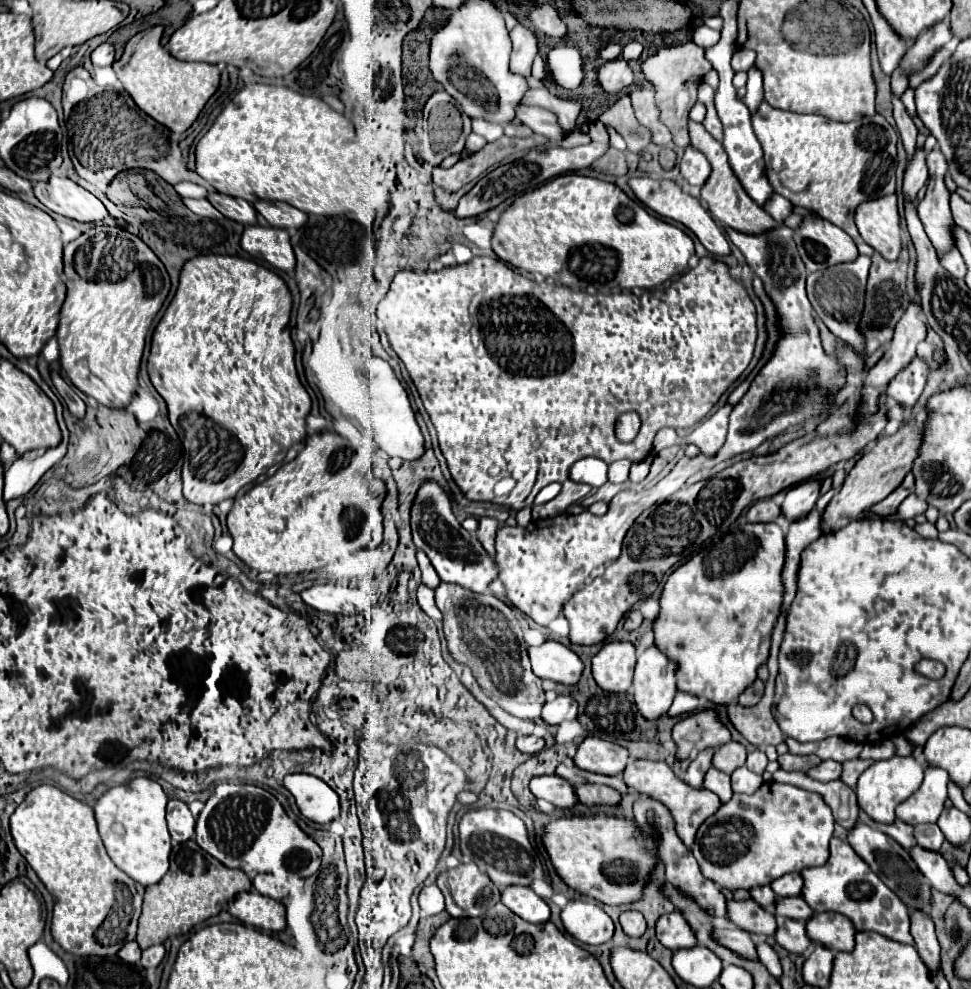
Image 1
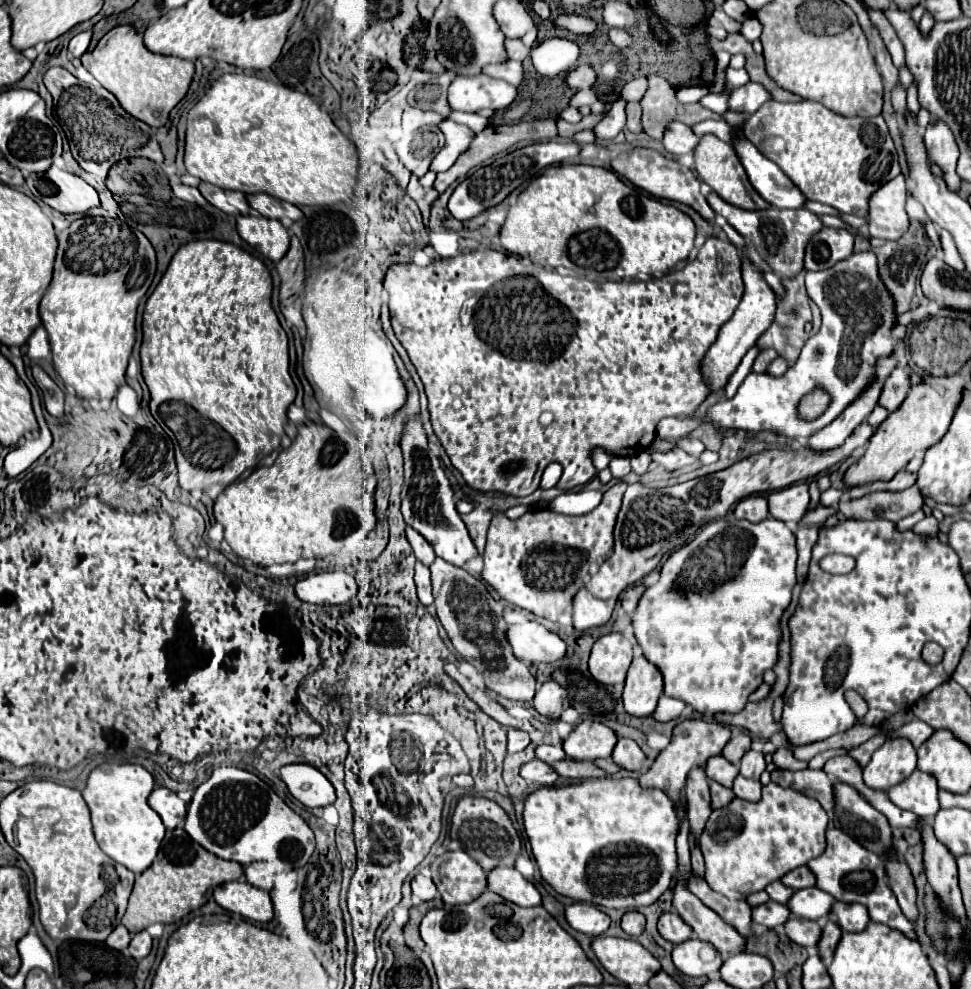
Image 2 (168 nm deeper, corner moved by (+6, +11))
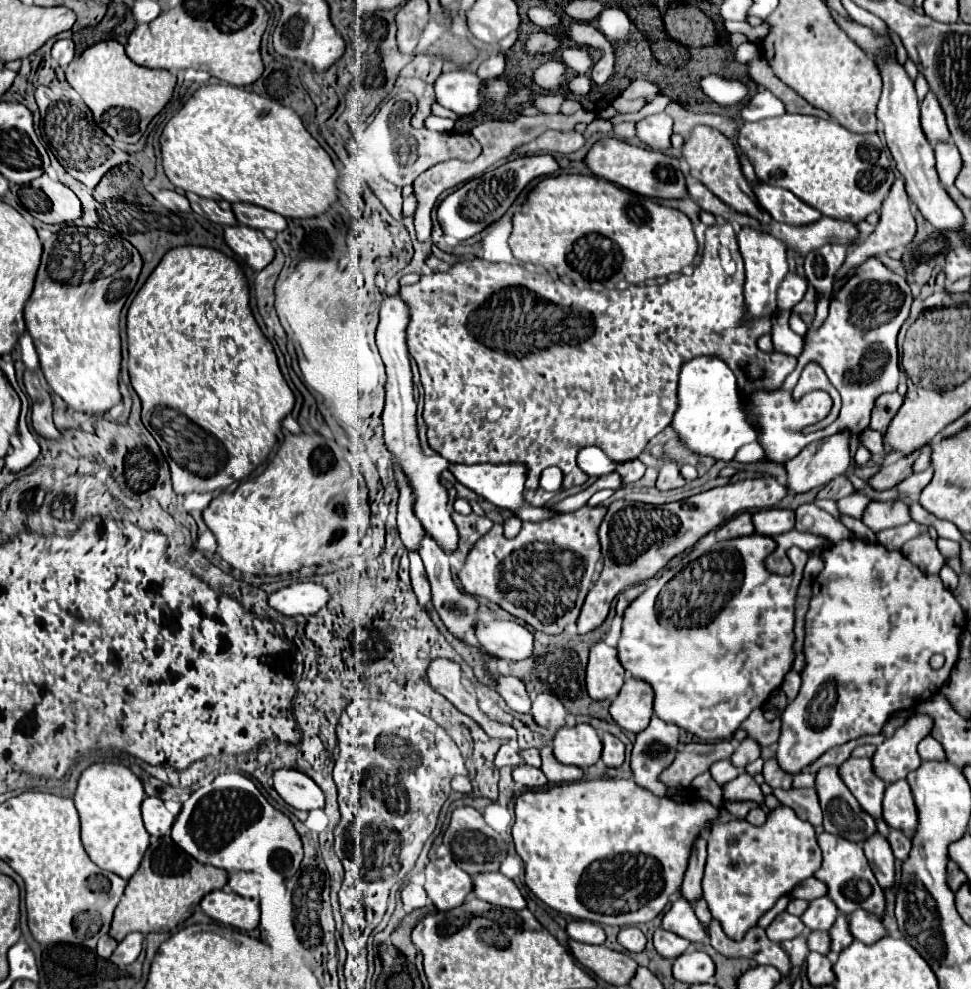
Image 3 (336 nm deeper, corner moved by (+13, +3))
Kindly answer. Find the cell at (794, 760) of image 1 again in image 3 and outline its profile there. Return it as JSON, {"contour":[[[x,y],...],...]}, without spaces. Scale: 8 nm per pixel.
{"contour":[[[775,758],[765,760],[763,776],[765,776],[765,782],[767,782],[771,788],[783,788],[783,790],[785,790],[785,788],[791,788],[791,782],[793,782],[793,774],[785,772]]]}

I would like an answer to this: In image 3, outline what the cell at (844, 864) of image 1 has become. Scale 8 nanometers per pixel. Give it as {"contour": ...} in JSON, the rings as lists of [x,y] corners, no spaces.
{"contour":[[[827,832],[819,834],[817,842],[823,850],[823,864],[813,876],[827,884],[827,896],[835,902],[839,912],[851,914],[857,908],[863,908],[867,912],[873,912],[881,920],[885,914],[885,892],[879,888],[873,872],[867,864],[867,858],[863,854],[863,846],[853,844],[845,838],[839,838],[839,836],[827,834]]]}

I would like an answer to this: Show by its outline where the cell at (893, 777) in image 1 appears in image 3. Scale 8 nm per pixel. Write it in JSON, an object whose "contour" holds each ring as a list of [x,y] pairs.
{"contour":[[[921,714],[909,716],[907,722],[899,726],[891,738],[877,746],[877,752],[871,758],[873,772],[885,784],[905,778],[911,770],[915,770],[921,764],[917,744],[929,734],[931,726],[933,722],[929,720],[929,716]]]}

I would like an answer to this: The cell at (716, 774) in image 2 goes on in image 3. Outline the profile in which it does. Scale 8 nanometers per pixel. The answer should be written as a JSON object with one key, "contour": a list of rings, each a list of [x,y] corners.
{"contour":[[[719,760],[717,764],[713,764],[711,766],[711,776],[713,776],[713,780],[723,788],[729,780],[733,780],[737,774],[739,774],[739,770],[729,762],[729,760]]]}

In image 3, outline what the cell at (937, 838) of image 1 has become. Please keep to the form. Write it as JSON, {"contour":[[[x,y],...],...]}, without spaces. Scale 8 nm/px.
{"contour":[[[891,830],[891,834],[889,834],[887,840],[889,840],[891,848],[893,848],[895,858],[905,860],[909,856],[909,852],[911,852],[911,840],[907,836],[903,836],[899,830]]]}

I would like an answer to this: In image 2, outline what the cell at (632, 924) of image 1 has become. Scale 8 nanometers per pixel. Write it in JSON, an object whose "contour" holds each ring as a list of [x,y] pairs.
{"contour":[[[626,912],[622,916],[622,930],[630,936],[640,936],[644,932],[646,918],[640,912]]]}

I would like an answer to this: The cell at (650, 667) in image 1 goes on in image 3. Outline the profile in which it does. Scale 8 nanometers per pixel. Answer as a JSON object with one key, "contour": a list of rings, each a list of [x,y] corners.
{"contour":[[[629,676],[617,698],[611,702],[609,714],[623,730],[637,734],[653,716],[653,698],[653,688],[645,680]]]}

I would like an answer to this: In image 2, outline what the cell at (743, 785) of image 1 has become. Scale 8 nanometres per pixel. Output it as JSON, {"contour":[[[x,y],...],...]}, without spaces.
{"contour":[[[738,776],[738,778],[734,780],[732,790],[736,792],[738,798],[748,800],[748,802],[756,802],[756,800],[760,800],[760,796],[762,796],[762,784],[756,782],[756,780],[744,778],[744,776]]]}

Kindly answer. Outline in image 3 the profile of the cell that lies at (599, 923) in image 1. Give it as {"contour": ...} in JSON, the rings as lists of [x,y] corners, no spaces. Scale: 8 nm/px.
{"contour":[[[571,920],[567,924],[567,934],[571,940],[577,942],[589,942],[589,944],[603,944],[605,932],[599,924],[593,924],[589,920]]]}

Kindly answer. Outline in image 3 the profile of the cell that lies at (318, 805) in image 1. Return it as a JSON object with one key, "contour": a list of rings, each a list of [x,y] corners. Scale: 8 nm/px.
{"contour":[[[281,768],[273,774],[277,794],[297,810],[315,810],[325,806],[325,796],[321,788],[303,772]]]}

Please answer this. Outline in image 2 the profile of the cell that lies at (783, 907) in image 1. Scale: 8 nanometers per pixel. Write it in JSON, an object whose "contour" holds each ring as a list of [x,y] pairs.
{"contour":[[[804,888],[798,890],[786,906],[800,918],[818,920],[830,916],[834,902],[834,896],[828,896],[828,892],[820,892],[820,888]]]}

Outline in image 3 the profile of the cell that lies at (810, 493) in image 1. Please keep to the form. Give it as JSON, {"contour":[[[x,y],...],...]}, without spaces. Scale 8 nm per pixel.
{"contour":[[[765,508],[753,514],[755,532],[765,536],[777,536],[783,532],[793,530],[795,526],[795,512],[785,508]]]}

